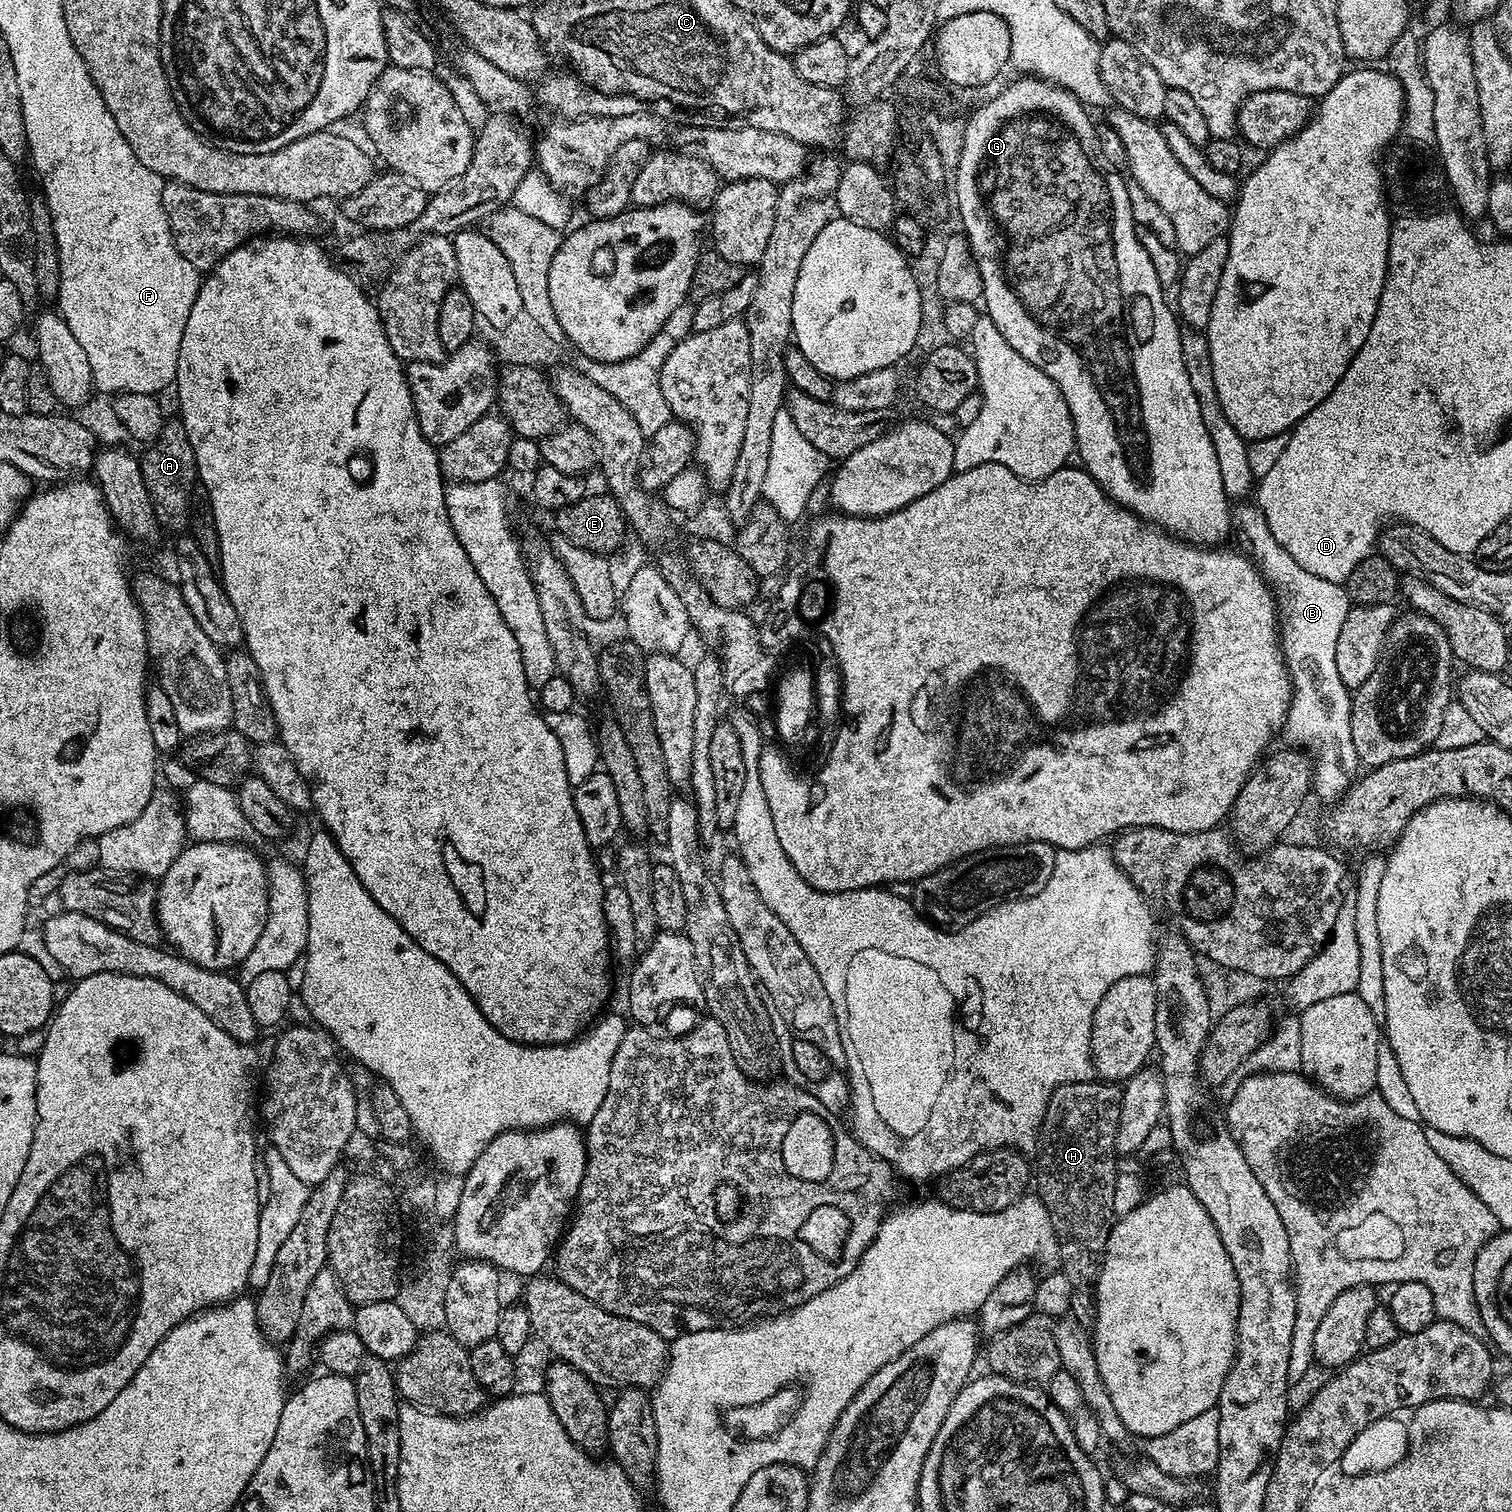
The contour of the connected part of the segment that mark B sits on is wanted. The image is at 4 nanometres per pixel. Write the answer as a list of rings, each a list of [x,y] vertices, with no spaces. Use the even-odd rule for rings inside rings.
[[[1238,502],[1231,509],[1233,529],[1237,533],[1244,532],[1244,540],[1248,543],[1247,555],[1258,565],[1260,573],[1268,581],[1269,588],[1278,594],[1278,604],[1282,609],[1284,664],[1288,667],[1288,679],[1292,681],[1292,701],[1288,707],[1288,717],[1284,719],[1283,735],[1288,735],[1289,745],[1314,753],[1312,787],[1315,795],[1320,795],[1322,799],[1328,800],[1327,802],[1339,801],[1352,787],[1357,775],[1356,768],[1358,769],[1354,738],[1350,738],[1353,693],[1342,682],[1342,678],[1338,678],[1338,665],[1334,663],[1338,633],[1342,630],[1342,622],[1346,622],[1350,607],[1348,589],[1344,584],[1326,582],[1326,578],[1317,578],[1314,574],[1302,570],[1302,566],[1298,566],[1298,562],[1294,562],[1294,558],[1290,558],[1290,554],[1286,554],[1286,550],[1278,546],[1278,538],[1274,538],[1274,534],[1270,534],[1270,526],[1266,526],[1266,514],[1262,514],[1262,510],[1254,502]]]

